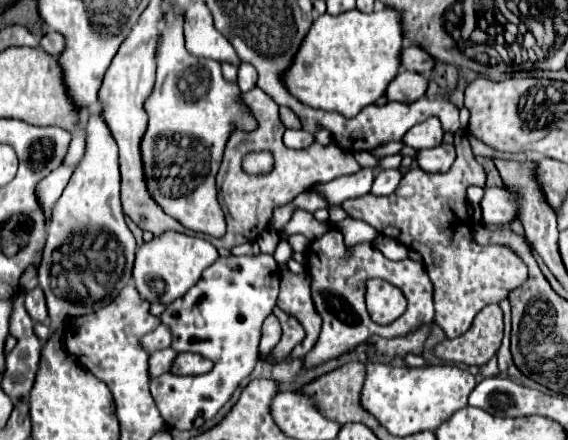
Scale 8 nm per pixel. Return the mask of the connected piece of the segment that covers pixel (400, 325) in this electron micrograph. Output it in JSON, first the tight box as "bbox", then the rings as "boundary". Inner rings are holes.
{"bbox":[304,229,434,367],"boundary":[[[330,229],[310,245],[310,251],[306,255],[306,267],[312,279],[312,301],[316,305],[316,311],[322,317],[320,339],[314,345],[314,349],[304,357],[306,367],[314,367],[332,357],[344,355],[372,335],[398,337],[398,335],[406,335],[414,331],[422,323],[432,323],[432,317],[434,317],[432,283],[422,263],[416,263],[412,259],[390,261],[384,255],[380,255],[380,251],[372,247],[372,243],[360,243],[356,247],[346,247],[342,233],[338,229]],[[372,277],[386,279],[388,283],[396,285],[398,289],[402,289],[402,293],[408,299],[406,313],[394,323],[384,325],[384,327],[370,321],[370,315],[364,303],[364,281]]]}

